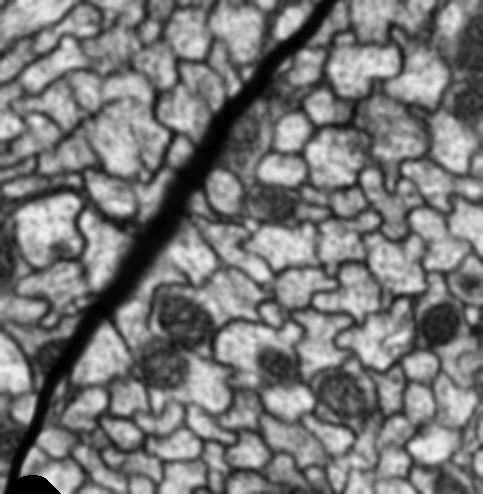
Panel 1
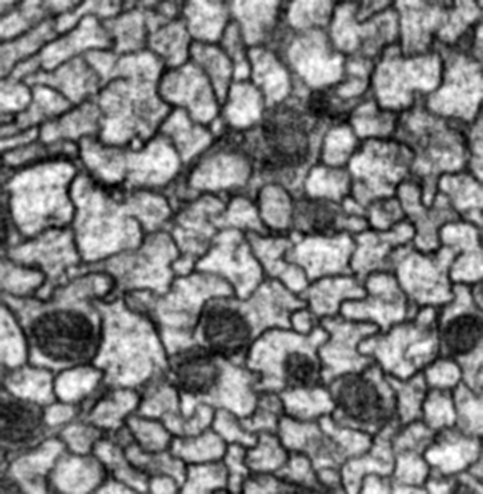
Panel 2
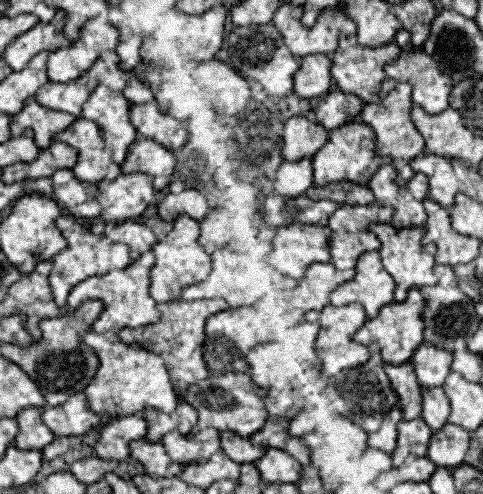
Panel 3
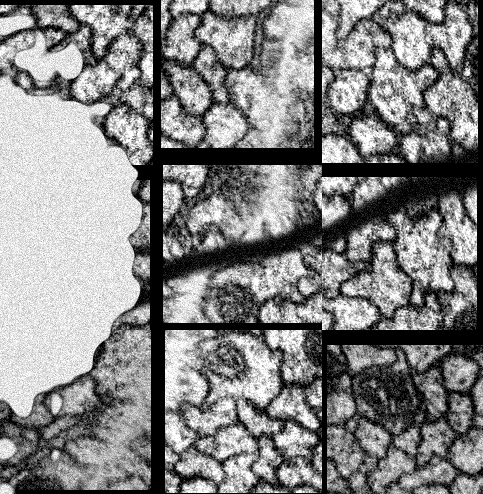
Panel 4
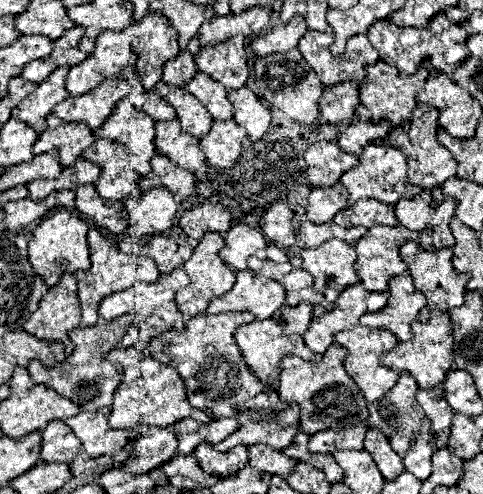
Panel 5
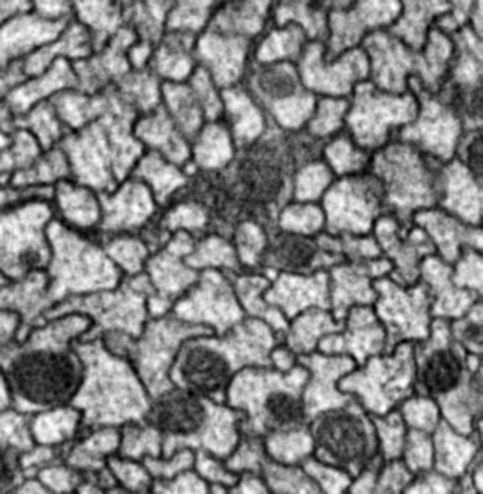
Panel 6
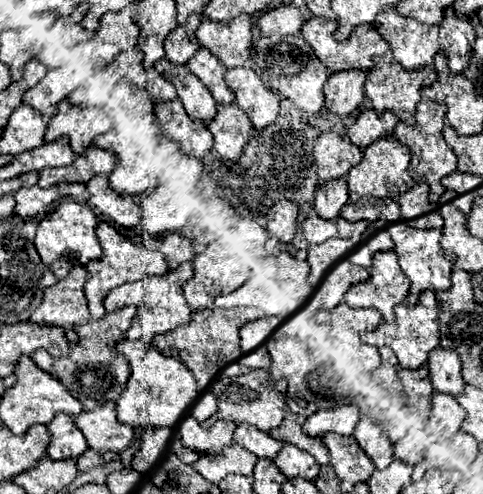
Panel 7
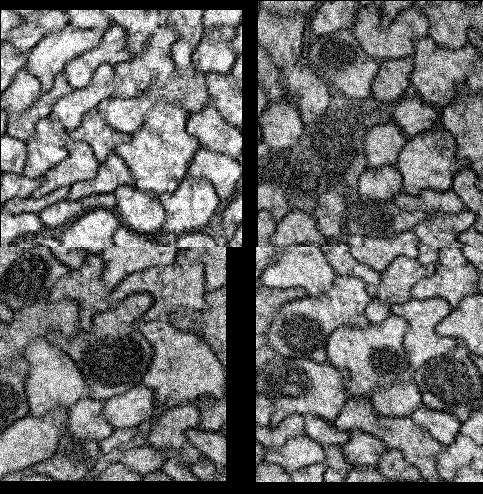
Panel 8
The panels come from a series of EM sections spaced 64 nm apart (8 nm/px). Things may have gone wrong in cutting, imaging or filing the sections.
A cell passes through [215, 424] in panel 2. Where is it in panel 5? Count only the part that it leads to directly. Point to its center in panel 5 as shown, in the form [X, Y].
[263, 458]

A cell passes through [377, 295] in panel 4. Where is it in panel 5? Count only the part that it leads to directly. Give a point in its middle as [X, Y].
[405, 304]

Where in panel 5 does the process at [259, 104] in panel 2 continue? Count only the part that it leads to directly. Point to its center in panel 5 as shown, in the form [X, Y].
[222, 146]

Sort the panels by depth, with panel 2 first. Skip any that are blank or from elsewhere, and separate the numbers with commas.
2, 1, 6, 8, 4, 3, 7, 5

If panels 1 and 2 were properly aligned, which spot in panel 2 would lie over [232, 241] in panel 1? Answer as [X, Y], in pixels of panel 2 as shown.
[277, 254]

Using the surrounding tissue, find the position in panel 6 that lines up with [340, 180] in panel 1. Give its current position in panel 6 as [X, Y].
[355, 228]

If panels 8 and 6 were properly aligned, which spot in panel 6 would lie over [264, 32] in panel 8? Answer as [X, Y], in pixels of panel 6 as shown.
[206, 53]

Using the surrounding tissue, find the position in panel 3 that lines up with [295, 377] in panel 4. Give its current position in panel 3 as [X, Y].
[278, 407]

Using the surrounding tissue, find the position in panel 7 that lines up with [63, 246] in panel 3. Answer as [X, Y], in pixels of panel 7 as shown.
[98, 252]

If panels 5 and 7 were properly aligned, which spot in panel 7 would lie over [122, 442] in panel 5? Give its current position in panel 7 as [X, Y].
[131, 442]

